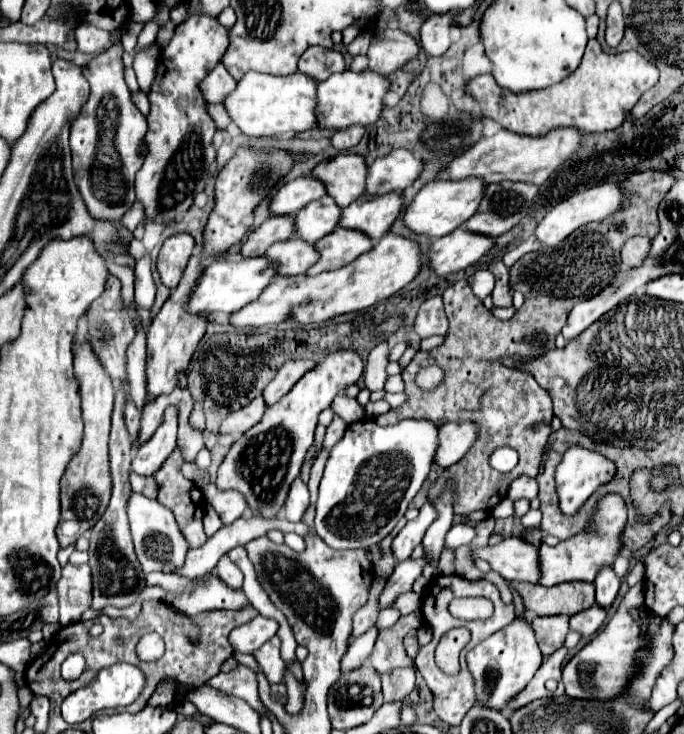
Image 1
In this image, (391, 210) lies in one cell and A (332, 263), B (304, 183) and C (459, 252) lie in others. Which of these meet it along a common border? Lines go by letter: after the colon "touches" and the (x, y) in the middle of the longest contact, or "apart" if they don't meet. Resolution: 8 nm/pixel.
A: touches (361, 231)
B: apart
C: apart

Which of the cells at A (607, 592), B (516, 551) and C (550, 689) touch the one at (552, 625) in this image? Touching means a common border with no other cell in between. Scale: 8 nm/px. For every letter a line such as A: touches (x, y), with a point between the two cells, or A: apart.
A: apart
B: apart
C: touches (553, 652)

